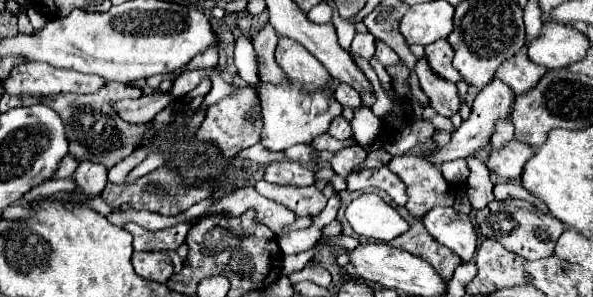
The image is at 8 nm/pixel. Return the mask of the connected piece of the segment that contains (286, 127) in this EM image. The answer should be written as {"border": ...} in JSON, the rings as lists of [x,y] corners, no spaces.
{"border":[[[280,38],[276,46],[276,62],[292,80],[292,85],[279,90],[271,89],[271,83],[265,82],[257,88],[264,120],[260,144],[270,152],[280,152],[296,144],[310,144],[316,136],[324,134],[334,116],[342,112],[342,106],[334,100],[334,92],[328,92],[330,88],[326,82],[330,80],[330,74],[316,56],[310,56],[302,44],[290,38]]]}

